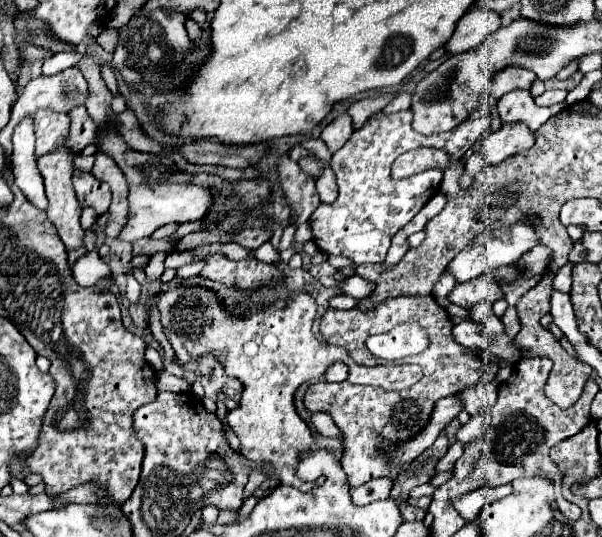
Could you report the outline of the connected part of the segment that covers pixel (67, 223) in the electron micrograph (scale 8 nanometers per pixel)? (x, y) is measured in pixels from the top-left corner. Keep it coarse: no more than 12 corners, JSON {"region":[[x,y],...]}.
{"region":[[64,138],[38,158],[48,218],[66,250],[82,248],[82,206],[72,186],[78,154]]}

